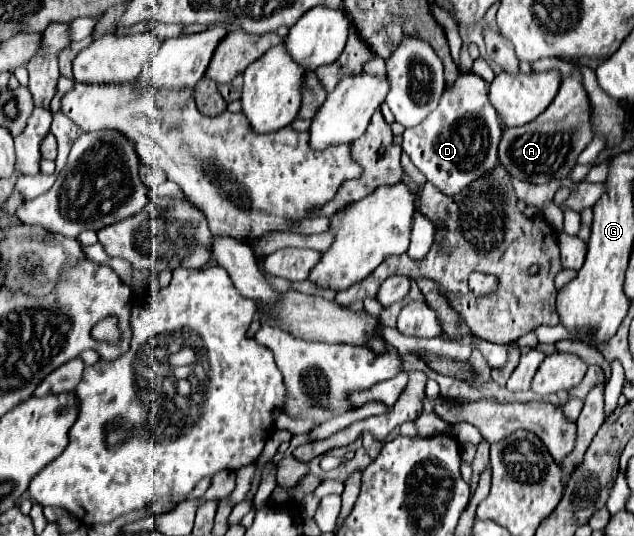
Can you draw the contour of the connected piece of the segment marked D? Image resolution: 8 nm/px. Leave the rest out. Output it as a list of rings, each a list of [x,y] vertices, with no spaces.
[[[471,73],[459,75],[455,85],[445,89],[439,107],[421,125],[403,133],[401,149],[429,183],[445,195],[455,195],[497,165],[499,139],[499,117],[489,103],[487,83]]]

